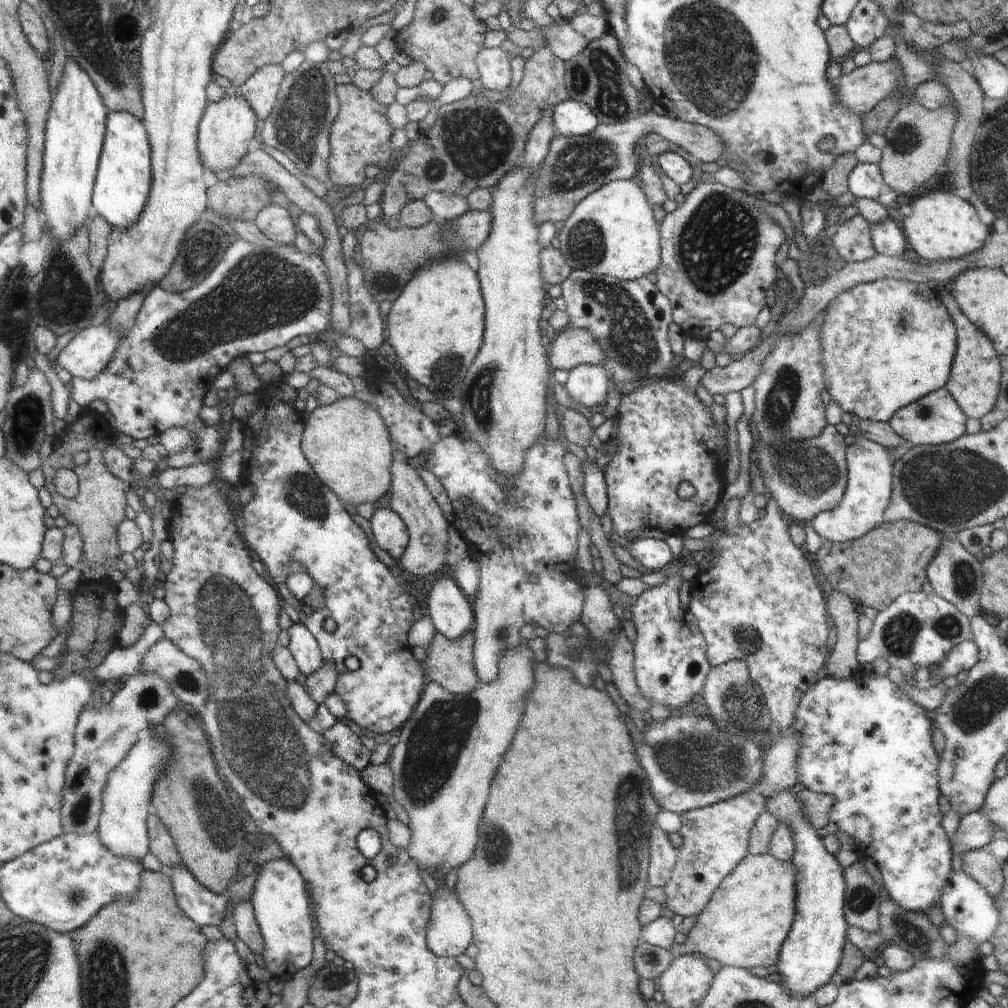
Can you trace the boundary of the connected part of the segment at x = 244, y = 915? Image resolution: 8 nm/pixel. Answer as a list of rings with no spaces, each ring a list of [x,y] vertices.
[[[251,902],[237,904],[234,906],[232,913],[238,938],[242,940],[257,959],[260,960],[265,951],[265,942],[258,923],[256,922]]]

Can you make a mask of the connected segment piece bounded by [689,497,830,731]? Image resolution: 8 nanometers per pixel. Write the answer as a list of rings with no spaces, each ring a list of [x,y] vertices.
[[[736,497],[730,499],[725,504],[725,513],[723,514],[721,529],[712,548],[712,550],[716,549],[716,551],[718,551],[716,563],[709,570],[699,571],[698,574],[690,580],[690,614],[694,616],[701,633],[707,640],[707,654],[709,655],[709,662],[712,664],[713,668],[722,664],[728,664],[730,661],[736,661],[738,659],[743,660],[748,665],[752,680],[760,685],[760,688],[765,694],[765,701],[771,719],[778,724],[778,728],[780,728],[781,731],[788,731],[793,726],[797,706],[800,705],[801,698],[814,686],[816,674],[818,674],[818,670],[820,670],[820,668],[824,666],[824,662],[826,662],[826,654],[828,654],[828,652],[826,652],[826,648],[828,648],[826,644],[828,644],[828,636],[830,636],[830,628],[828,628],[828,622],[826,622],[826,604],[824,604],[822,592],[820,592],[820,588],[818,588],[818,584],[816,584],[812,566],[802,558],[802,550],[800,550],[800,547],[796,548],[792,535],[789,533],[790,520],[782,514],[782,510],[779,509],[777,502],[770,497],[765,506],[766,514],[764,514],[762,518],[757,518],[750,524],[746,524],[740,520],[738,514],[741,501],[741,498]]]

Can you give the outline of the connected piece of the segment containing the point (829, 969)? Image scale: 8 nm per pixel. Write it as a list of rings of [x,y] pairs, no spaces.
[[[789,790],[782,791],[769,799],[766,812],[772,813],[780,824],[788,823],[795,836],[796,850],[792,861],[796,869],[797,913],[776,963],[781,985],[795,997],[802,998],[814,994],[820,986],[830,982],[840,964],[847,934],[845,914],[842,914],[845,912],[843,868],[838,866],[836,857],[816,836],[815,828],[807,821],[805,811],[795,796]]]

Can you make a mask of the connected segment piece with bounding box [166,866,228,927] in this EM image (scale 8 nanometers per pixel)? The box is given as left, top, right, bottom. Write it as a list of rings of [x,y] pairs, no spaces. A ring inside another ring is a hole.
[[[184,866],[166,871],[176,891],[182,913],[198,926],[220,926],[226,920],[228,896],[208,890]]]

